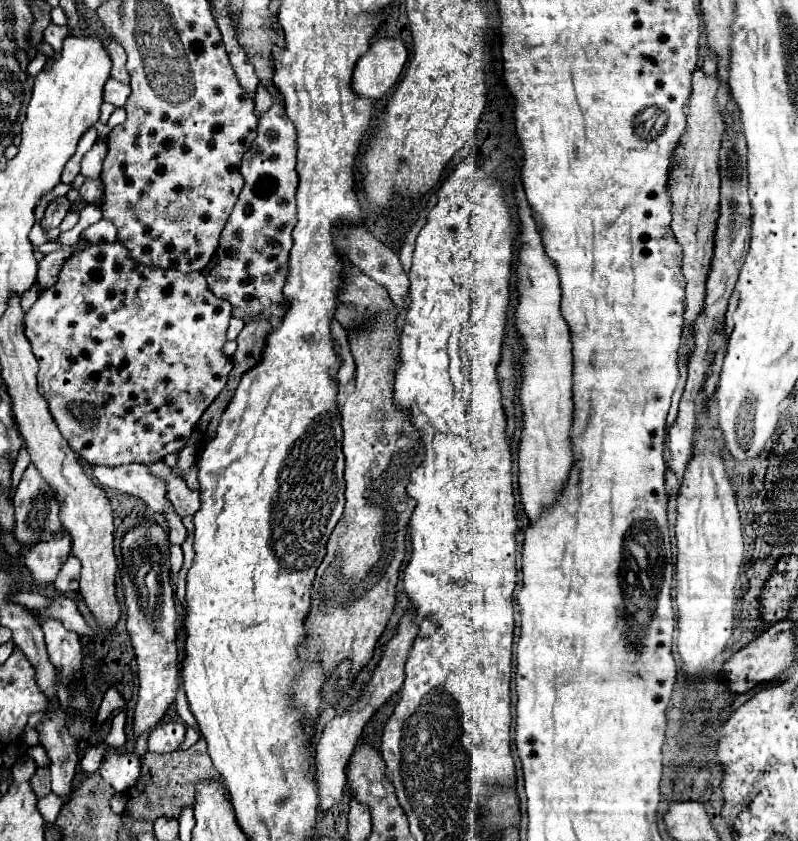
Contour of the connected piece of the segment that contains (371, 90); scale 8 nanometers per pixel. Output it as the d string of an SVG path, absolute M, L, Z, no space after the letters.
M379 39L357 61L351 87L365 99L385 97L397 83L407 63L407 49L399 39Z

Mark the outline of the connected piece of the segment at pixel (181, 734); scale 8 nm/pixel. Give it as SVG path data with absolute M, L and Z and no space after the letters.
M159 723L155 731L149 735L149 751L151 753L173 753L179 749L179 745L185 739L185 725L183 723Z

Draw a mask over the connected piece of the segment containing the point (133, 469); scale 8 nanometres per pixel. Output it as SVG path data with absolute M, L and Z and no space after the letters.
M147 465L93 467L93 475L103 487L139 497L149 505L151 511L165 515L165 521L169 523L169 541L183 545L187 529L181 523L181 517L175 513L171 501L165 499L163 485L153 479L153 475L147 475Z

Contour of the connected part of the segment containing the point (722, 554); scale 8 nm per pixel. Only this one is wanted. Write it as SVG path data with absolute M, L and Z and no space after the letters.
M707 401L701 403L697 413L695 425L695 439L693 439L693 457L687 463L683 483L679 487L677 497L677 587L675 587L675 603L679 611L679 655L689 669L695 673L697 667L709 665L727 645L729 637L733 635L733 609L735 609L735 585L739 579L741 563L743 563L743 535L741 535L741 521L735 501L735 491L725 469L723 451L721 451L723 435L717 421L711 415Z

